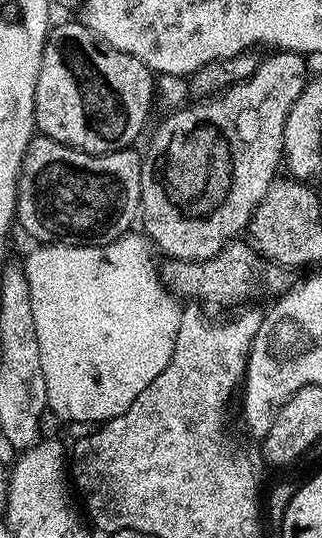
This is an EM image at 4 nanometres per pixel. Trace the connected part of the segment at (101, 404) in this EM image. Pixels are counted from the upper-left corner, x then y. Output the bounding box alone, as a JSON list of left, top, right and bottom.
[22,234,181,425]

